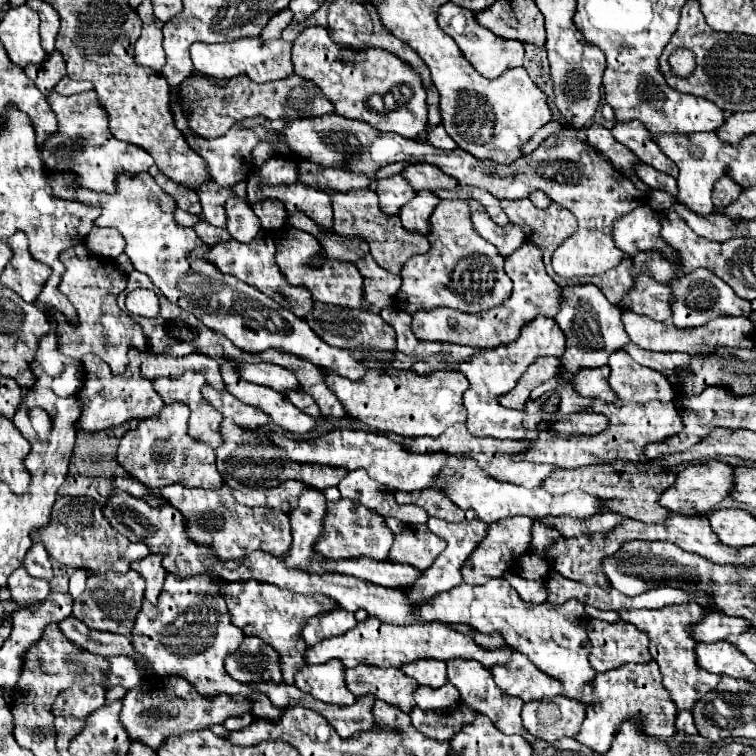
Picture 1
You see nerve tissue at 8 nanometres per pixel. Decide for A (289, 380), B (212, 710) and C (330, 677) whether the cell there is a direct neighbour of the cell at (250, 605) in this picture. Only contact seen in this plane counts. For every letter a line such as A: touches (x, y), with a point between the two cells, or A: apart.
A: apart
B: apart
C: touches (295, 674)

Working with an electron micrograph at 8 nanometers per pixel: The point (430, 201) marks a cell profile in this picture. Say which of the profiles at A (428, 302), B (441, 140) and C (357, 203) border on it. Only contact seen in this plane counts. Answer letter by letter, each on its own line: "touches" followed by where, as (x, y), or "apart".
A: touches (431, 216)
B: apart
C: touches (410, 231)

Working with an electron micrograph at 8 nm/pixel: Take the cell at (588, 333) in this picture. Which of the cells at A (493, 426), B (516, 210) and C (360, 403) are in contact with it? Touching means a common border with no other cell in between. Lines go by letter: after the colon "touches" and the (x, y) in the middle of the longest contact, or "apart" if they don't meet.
A: touches (563, 335)
B: touches (574, 285)
C: apart

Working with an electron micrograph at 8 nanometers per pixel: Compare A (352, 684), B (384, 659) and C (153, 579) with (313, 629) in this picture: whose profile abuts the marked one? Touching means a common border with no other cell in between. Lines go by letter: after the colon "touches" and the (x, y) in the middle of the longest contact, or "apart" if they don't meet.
A: apart
B: touches (333, 636)
C: apart

